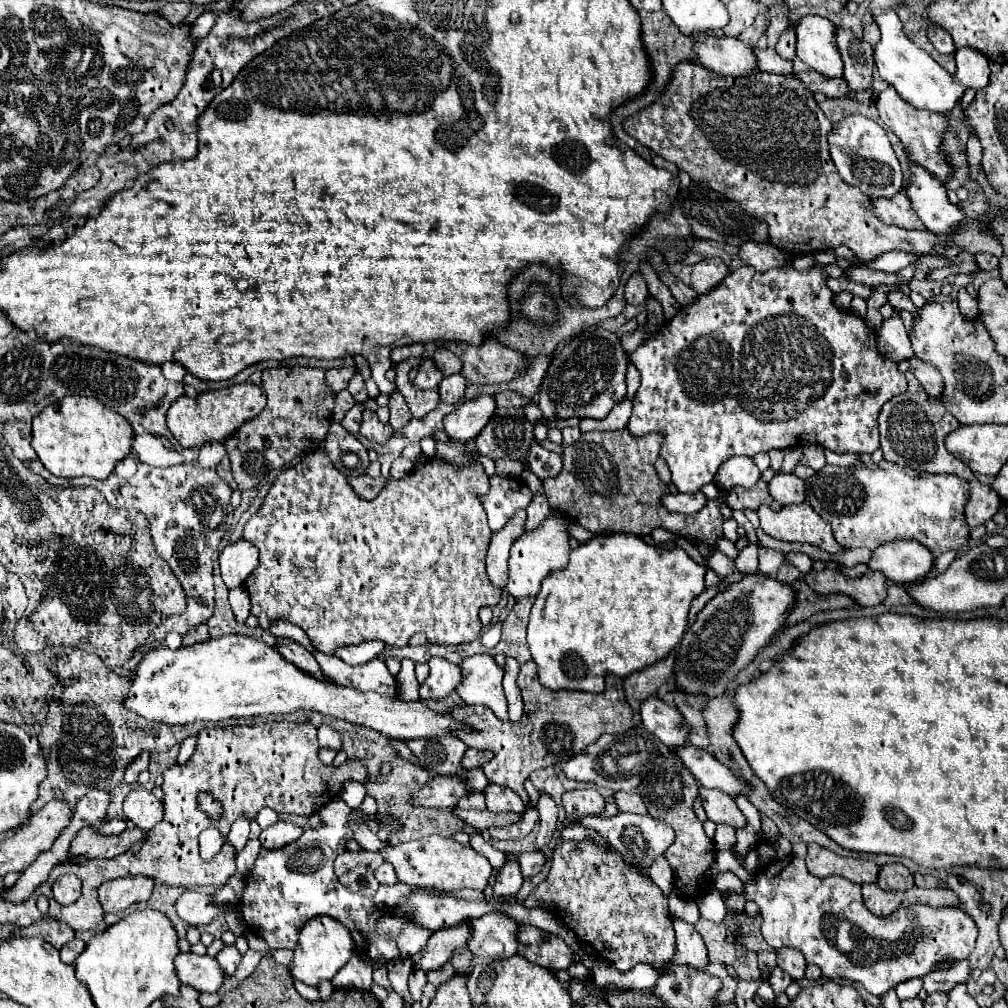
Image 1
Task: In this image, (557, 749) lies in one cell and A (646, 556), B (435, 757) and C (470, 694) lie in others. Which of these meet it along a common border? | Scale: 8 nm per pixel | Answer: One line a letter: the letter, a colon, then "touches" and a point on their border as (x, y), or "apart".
A: touches (572, 690)
B: touches (462, 739)
C: touches (490, 710)

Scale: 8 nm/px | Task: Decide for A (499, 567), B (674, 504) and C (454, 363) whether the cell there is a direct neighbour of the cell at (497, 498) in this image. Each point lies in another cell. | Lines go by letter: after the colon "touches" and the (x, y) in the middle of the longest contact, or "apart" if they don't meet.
A: touches (509, 520)
B: apart
C: apart

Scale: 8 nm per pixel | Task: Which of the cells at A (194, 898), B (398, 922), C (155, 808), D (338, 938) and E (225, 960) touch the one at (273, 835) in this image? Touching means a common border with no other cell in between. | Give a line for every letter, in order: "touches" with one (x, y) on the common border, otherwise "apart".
A: apart
B: touches (286, 845)
C: apart
D: apart
E: apart

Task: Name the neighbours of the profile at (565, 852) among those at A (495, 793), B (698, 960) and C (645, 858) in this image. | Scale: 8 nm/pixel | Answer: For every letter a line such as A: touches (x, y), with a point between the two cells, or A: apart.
A: apart
B: touches (675, 938)
C: touches (628, 861)

